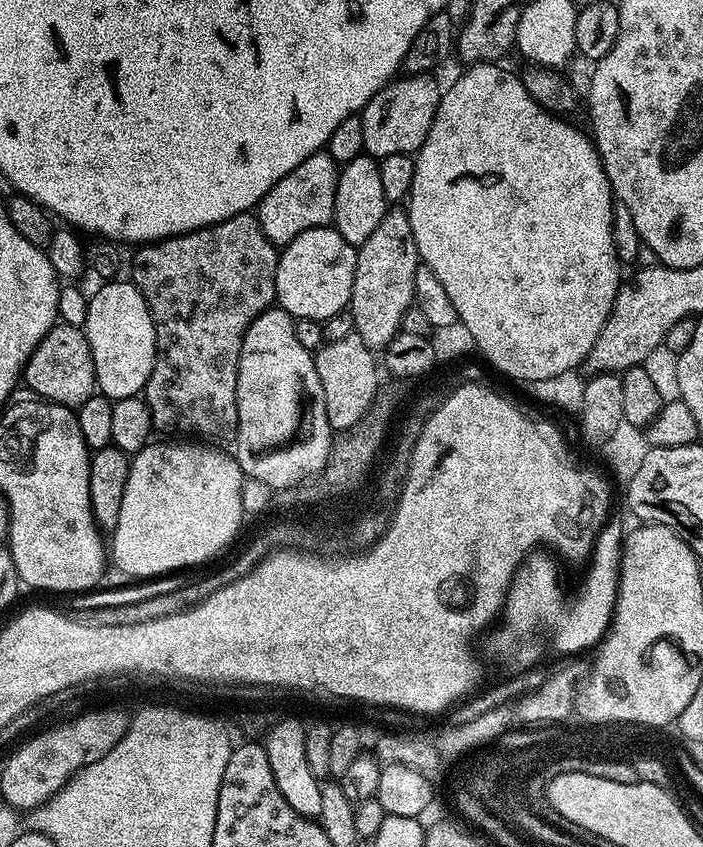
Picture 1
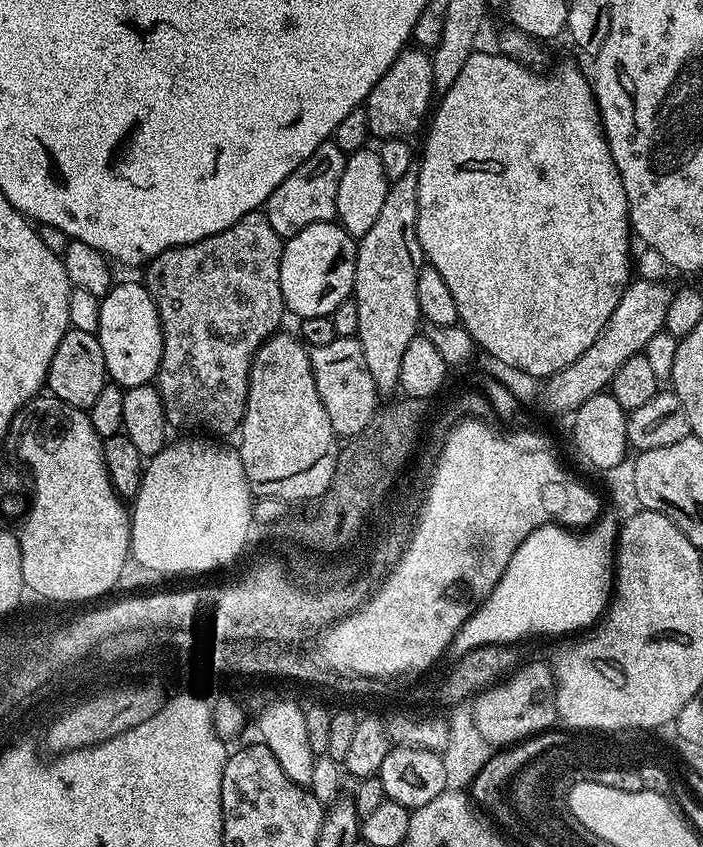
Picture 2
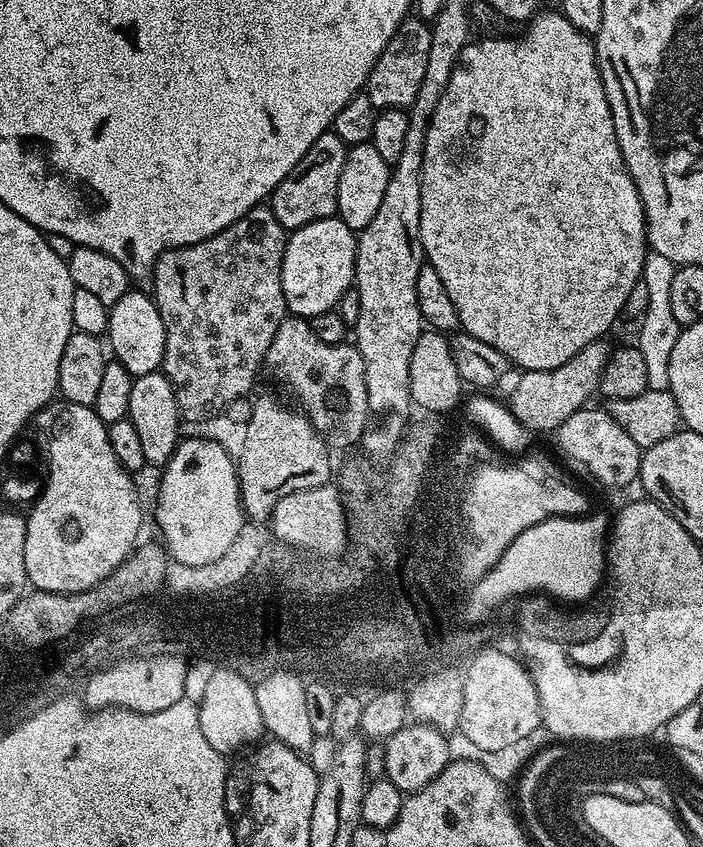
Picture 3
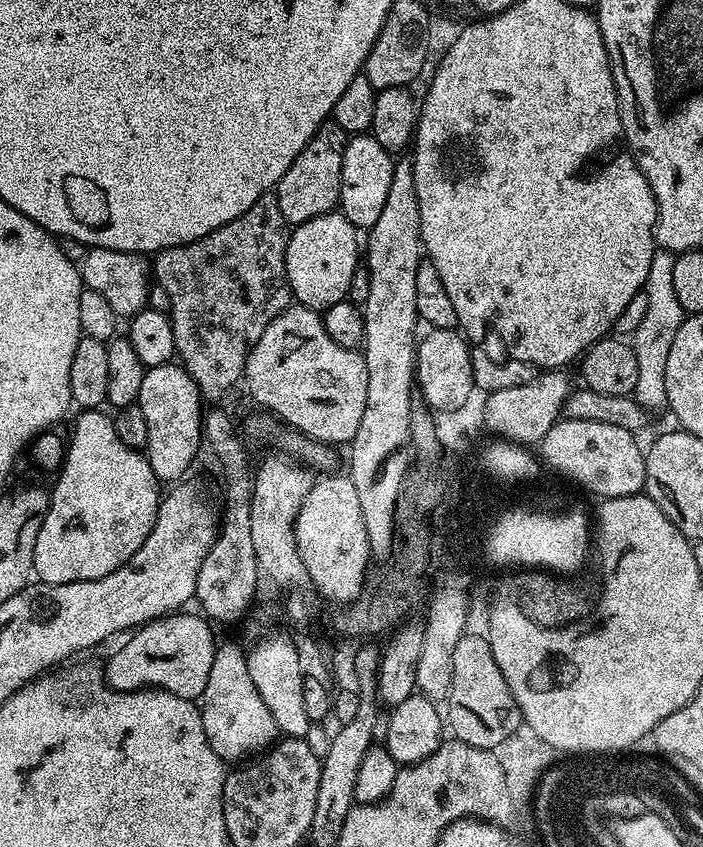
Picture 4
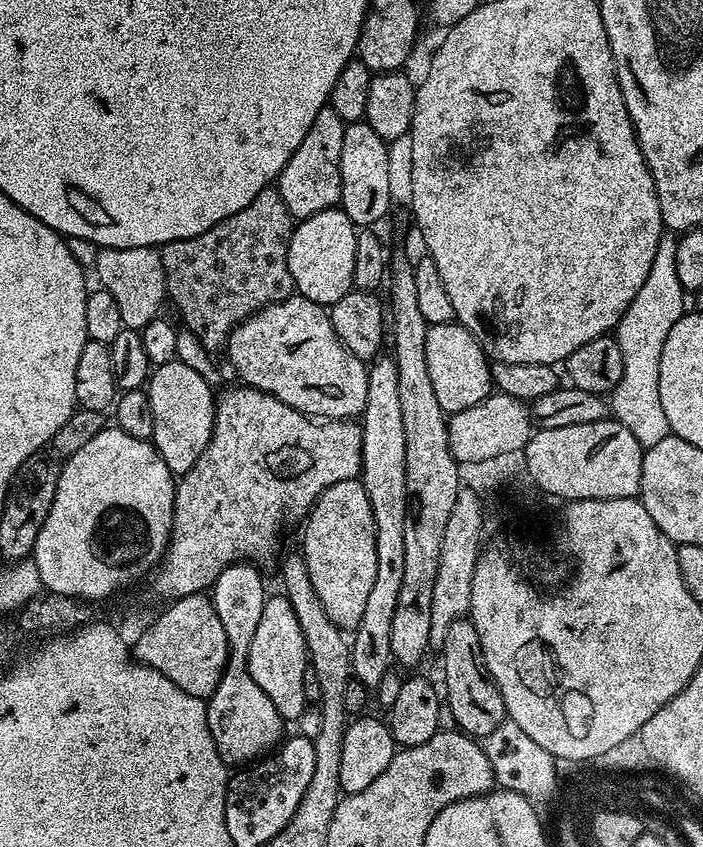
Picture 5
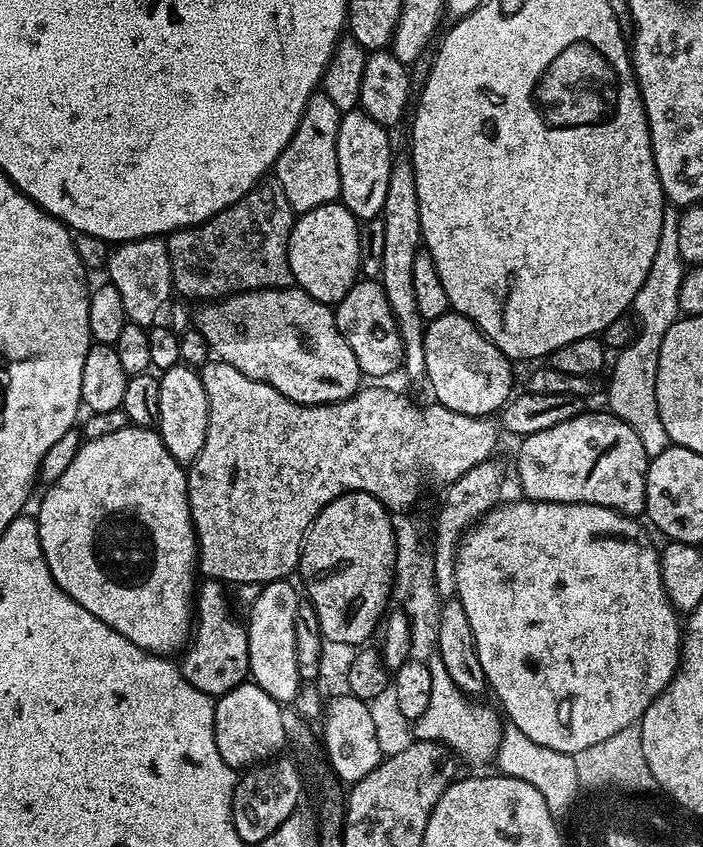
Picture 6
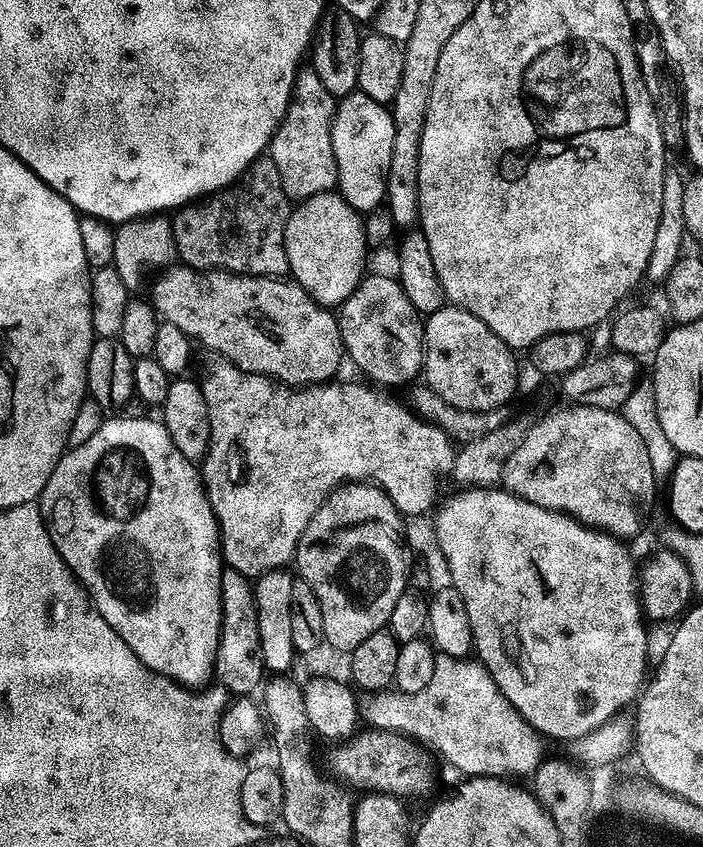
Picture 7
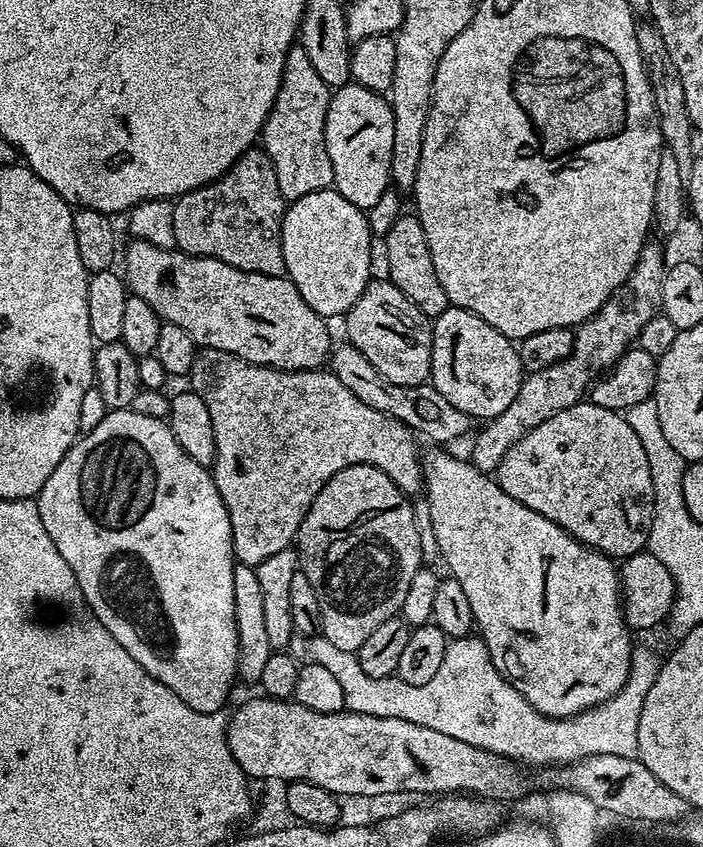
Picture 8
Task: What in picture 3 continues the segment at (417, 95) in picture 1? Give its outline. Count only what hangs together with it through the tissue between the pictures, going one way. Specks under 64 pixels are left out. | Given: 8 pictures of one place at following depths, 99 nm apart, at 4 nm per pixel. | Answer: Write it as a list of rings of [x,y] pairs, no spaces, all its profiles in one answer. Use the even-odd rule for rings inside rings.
[[[409,14],[398,26],[394,38],[386,42],[386,50],[372,67],[366,85],[366,95],[370,102],[377,108],[402,108],[409,109],[422,86],[422,74],[426,74],[426,54],[430,54],[431,27],[415,14]]]

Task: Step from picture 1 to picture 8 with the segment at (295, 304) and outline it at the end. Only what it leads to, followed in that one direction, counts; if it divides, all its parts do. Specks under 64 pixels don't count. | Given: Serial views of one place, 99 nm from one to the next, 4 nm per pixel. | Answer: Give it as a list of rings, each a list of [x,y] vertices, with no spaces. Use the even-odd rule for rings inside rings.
[[[335,187],[291,201],[284,214],[280,237],[287,279],[306,298],[310,310],[320,316],[343,317],[373,279],[374,237],[368,229],[367,215],[358,206],[346,202]]]

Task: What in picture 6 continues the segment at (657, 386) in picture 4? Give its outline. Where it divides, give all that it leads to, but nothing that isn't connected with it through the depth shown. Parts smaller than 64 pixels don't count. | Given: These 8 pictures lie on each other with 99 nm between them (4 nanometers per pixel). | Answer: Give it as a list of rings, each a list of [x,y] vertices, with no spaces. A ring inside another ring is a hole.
[[[665,211],[654,263],[650,266],[650,274],[646,274],[646,282],[642,282],[642,290],[638,290],[630,309],[631,315],[636,315],[636,337],[629,342],[628,348],[617,354],[613,364],[611,361],[612,377],[608,380],[607,411],[626,422],[626,426],[630,426],[634,434],[638,434],[642,450],[646,450],[650,458],[662,454],[662,450],[670,447],[666,426],[662,426],[662,418],[658,414],[656,383],[662,338],[666,338],[666,330],[670,330],[670,326],[674,326],[674,322],[682,315],[678,306],[678,290],[682,286],[686,265],[682,254],[678,254],[677,219],[675,211]]]

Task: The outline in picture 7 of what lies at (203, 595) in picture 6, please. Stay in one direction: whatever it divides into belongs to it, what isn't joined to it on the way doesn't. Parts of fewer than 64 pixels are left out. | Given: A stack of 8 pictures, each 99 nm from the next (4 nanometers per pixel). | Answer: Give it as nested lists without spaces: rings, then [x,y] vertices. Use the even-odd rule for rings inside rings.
[[[225,567],[220,575],[220,589],[222,590],[222,626],[214,676],[219,687],[225,692],[236,698],[247,697],[255,688],[257,691],[261,687],[266,676],[258,638],[254,584],[249,577],[243,576],[230,567]]]

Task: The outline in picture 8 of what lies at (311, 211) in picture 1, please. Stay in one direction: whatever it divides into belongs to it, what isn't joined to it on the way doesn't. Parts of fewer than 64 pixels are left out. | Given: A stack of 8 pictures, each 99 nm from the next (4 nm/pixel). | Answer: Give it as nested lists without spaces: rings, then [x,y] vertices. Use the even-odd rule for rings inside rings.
[[[293,46],[286,54],[280,89],[262,133],[262,147],[274,162],[278,190],[282,190],[285,201],[291,202],[306,194],[333,187],[334,166],[330,166],[330,154],[326,150],[324,137],[329,99],[328,84],[322,80],[318,70],[314,70],[306,50]]]

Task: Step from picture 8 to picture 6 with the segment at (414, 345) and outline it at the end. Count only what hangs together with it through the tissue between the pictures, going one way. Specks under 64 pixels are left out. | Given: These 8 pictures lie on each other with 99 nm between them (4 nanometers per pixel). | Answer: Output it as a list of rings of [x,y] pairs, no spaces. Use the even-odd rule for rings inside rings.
[[[357,279],[346,298],[335,305],[334,311],[338,330],[346,338],[350,350],[354,350],[354,358],[358,358],[358,366],[365,377],[388,376],[395,368],[399,369],[403,365],[402,338],[398,334],[398,324],[390,310],[386,290],[379,279]]]

